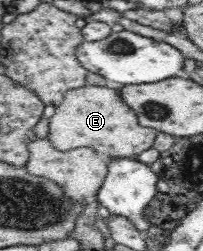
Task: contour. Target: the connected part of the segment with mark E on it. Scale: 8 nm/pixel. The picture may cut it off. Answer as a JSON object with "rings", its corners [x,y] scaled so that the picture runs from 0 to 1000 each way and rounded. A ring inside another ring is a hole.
{"rings":[[[424,331],[320,371],[305,410],[241,474],[227,550],[291,606],[429,586],[532,622],[537,641],[571,629],[670,637],[690,610],[754,586],[778,526],[680,494],[670,446],[581,390],[571,343],[493,347]]]}

